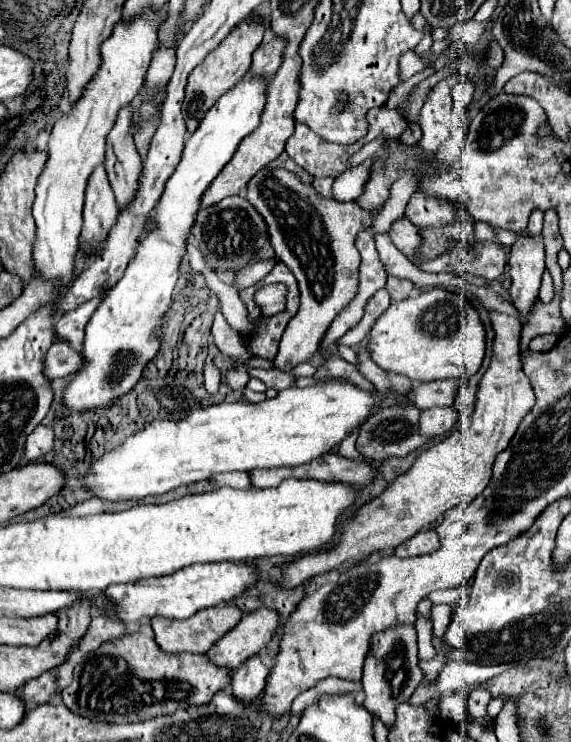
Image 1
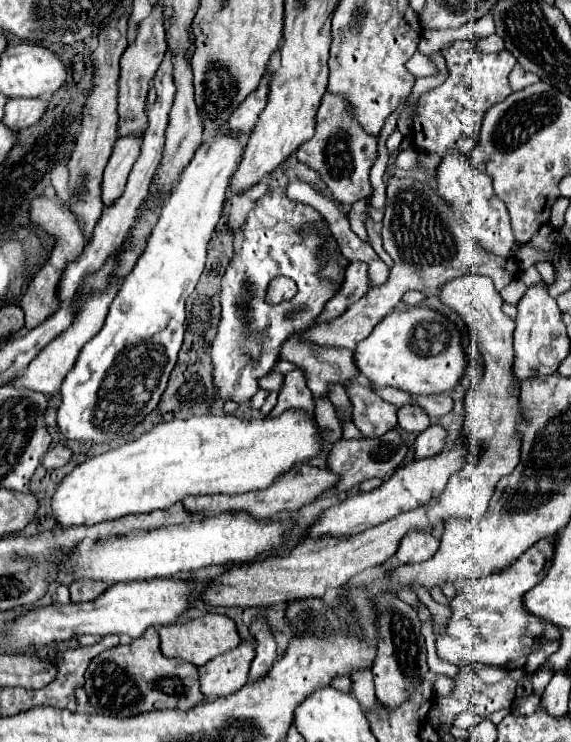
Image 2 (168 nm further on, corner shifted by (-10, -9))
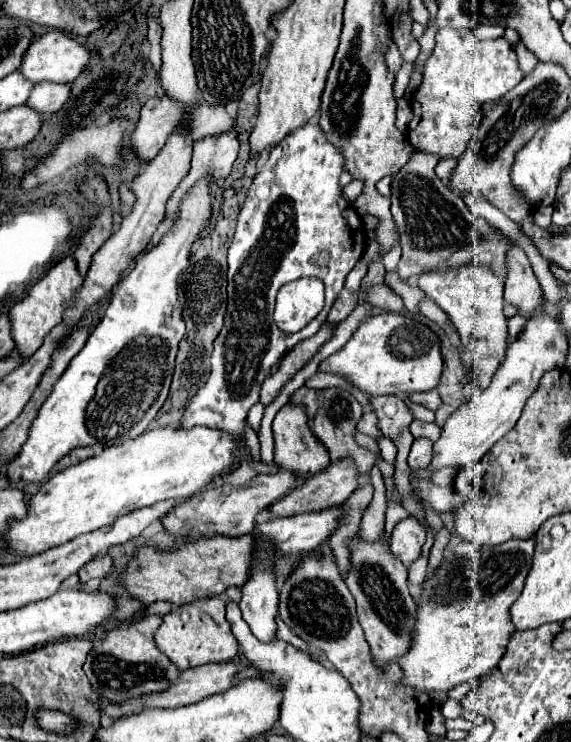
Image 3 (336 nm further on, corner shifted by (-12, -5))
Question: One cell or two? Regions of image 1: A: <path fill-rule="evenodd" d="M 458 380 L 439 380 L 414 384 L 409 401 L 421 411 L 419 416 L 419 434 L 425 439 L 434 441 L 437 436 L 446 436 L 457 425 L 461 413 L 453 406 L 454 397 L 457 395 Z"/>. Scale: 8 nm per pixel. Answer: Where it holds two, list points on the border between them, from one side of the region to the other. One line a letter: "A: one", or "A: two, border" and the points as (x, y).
A: two, border (451, 407), (448, 405), (435, 406), (421, 411)

